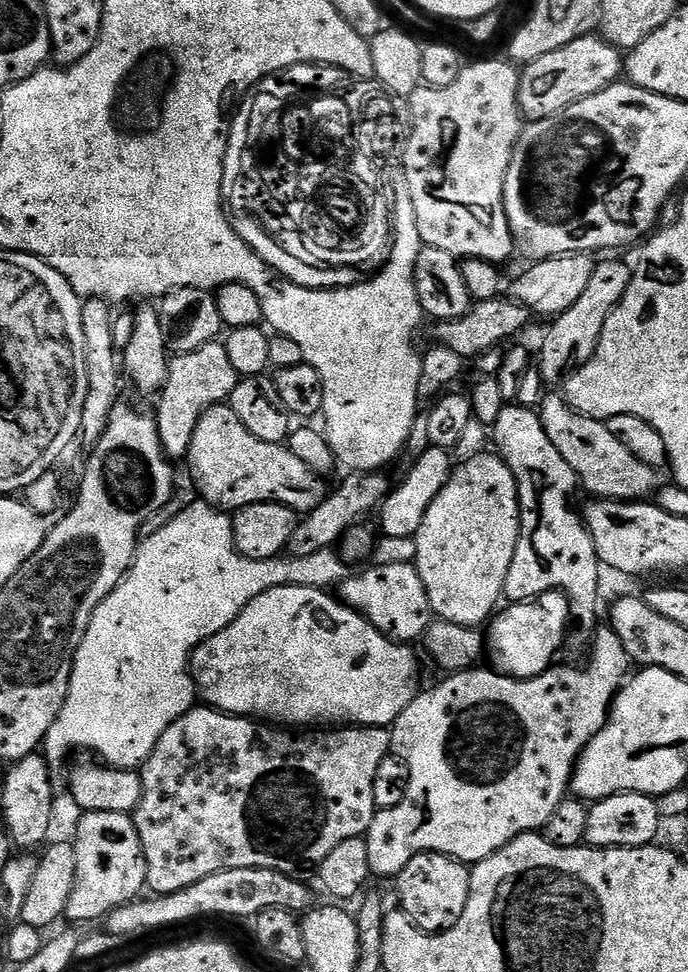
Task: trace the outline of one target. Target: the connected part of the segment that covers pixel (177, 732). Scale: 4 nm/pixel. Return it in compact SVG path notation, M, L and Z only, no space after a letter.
M193 706L186 714L182 714L182 718L178 718L170 726L166 726L166 730L162 734L162 738L158 738L158 742L154 746L154 750L140 765L138 771L140 773L140 781L142 782L142 798L138 802L134 813L136 829L138 830L138 838L142 842L142 850L146 854L146 888L149 893L157 896L169 896L178 890L186 890L190 886L194 886L198 882L202 882L202 878L210 878L210 874L218 874L222 870L238 870L239 868L265 868L266 870L278 870L285 872L288 876L296 876L299 868L308 868L311 866L319 866L326 858L326 854L331 854L334 849L342 842L346 842L350 838L361 838L367 833L368 827L372 825L372 819L377 814L376 803L374 802L374 774L378 770L378 766L382 763L382 758L386 758L392 752L392 734L388 728L361 728L359 726L336 726L331 730L285 730L280 726L269 726L264 722L257 722L255 719L247 716L232 716L228 712L222 712L207 706Z

